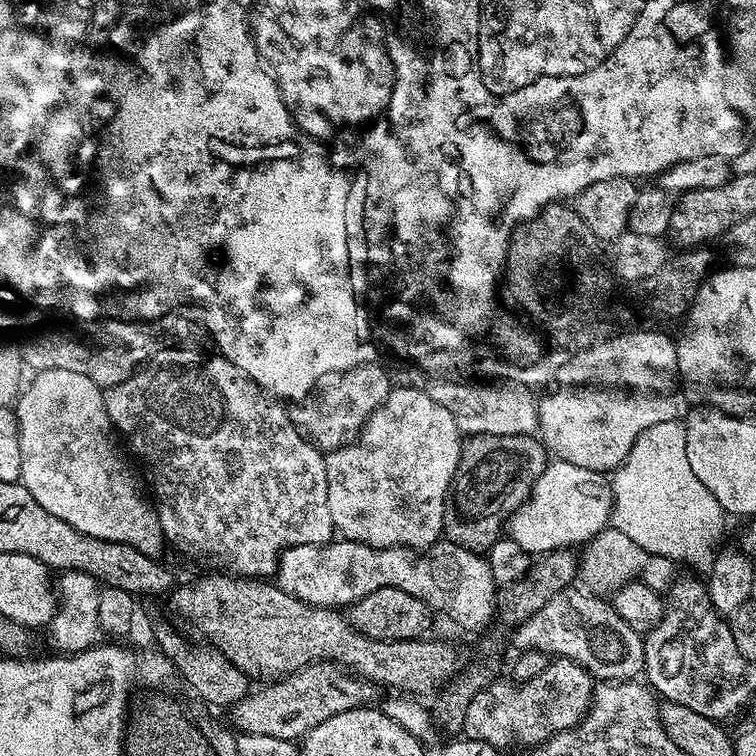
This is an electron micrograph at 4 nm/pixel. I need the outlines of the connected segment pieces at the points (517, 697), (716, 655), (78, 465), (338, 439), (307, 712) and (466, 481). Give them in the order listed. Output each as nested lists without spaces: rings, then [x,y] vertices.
[[[553,659],[538,678],[507,683],[489,683],[472,699],[462,731],[467,739],[481,740],[499,750],[515,744],[544,744],[554,734],[575,728],[592,704],[594,677],[572,660]]]
[[[682,575],[673,580],[663,601],[660,621],[643,637],[644,671],[657,697],[669,704],[686,706],[717,722],[728,722],[748,704],[752,692],[744,684],[745,661],[737,655],[729,625],[716,611],[703,579]]]
[[[46,369],[31,379],[32,385],[19,393],[14,404],[22,446],[20,480],[24,488],[34,494],[42,510],[50,510],[54,518],[62,518],[74,530],[129,544],[142,554],[159,557],[166,547],[159,511],[151,508],[140,493],[116,445],[101,387],[71,370]]]
[[[373,362],[352,368],[349,372],[341,372],[331,381],[333,384],[329,388],[321,387],[319,389],[321,392],[316,404],[308,402],[297,407],[300,409],[294,412],[294,419],[300,431],[321,452],[327,454],[338,450],[343,444],[352,443],[353,433],[368,421],[368,416],[374,414],[374,410],[378,410],[378,406],[382,406],[382,402],[386,402],[389,392],[394,387],[394,381],[388,377],[387,370],[379,368],[380,366],[379,363]]]
[[[331,662],[307,664],[297,672],[265,686],[249,691],[248,695],[230,708],[231,727],[237,733],[246,735],[270,735],[288,741],[299,741],[314,726],[324,721],[325,716],[333,716],[351,708],[368,706],[378,692],[377,685],[349,674],[341,665]]]
[[[469,435],[460,449],[456,479],[444,503],[443,539],[472,552],[488,550],[501,539],[508,521],[532,495],[532,487],[549,463],[549,453],[535,435]]]

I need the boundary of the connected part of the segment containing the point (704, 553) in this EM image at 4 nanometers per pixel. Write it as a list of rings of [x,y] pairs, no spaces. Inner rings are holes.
[[[680,420],[658,422],[658,426],[650,426],[650,430],[642,430],[638,434],[638,442],[630,450],[630,454],[615,469],[610,480],[612,489],[611,527],[626,534],[631,541],[642,546],[652,555],[662,555],[675,562],[689,560],[692,564],[707,565],[713,559],[716,543],[724,536],[724,520],[726,513],[702,482],[698,482],[698,474],[690,470],[690,458],[686,458],[686,430]]]

